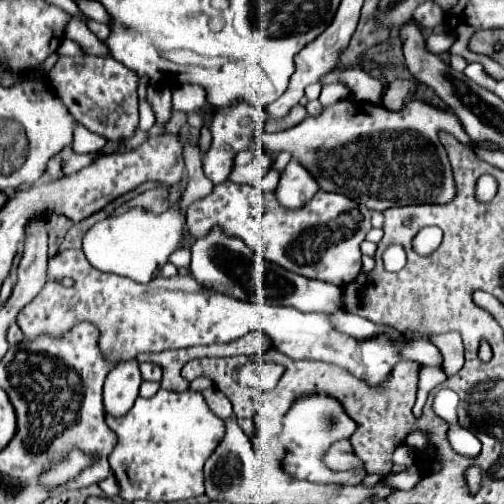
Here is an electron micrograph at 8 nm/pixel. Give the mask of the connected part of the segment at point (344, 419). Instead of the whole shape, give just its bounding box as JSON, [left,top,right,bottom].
[279,395,365,485]

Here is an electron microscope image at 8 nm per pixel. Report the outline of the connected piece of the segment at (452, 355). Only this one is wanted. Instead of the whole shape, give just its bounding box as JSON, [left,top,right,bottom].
[431,333,463,377]

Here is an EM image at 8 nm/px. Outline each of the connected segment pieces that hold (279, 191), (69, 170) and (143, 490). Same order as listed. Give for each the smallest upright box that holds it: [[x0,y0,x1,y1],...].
[[275,159,317,209],[62,153,99,175],[105,389,225,501]]

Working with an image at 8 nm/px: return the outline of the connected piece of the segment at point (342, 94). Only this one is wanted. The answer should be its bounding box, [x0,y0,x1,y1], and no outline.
[319,85,349,107]

